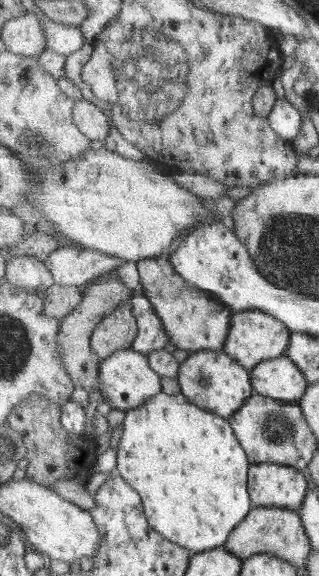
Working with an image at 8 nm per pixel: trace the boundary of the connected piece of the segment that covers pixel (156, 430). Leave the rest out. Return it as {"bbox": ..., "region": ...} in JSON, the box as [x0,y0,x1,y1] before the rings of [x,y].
{"bbox":[115,392,253,553],"region":[[[161,392],[145,405],[126,411],[123,425],[115,471],[141,494],[150,524],[163,537],[191,553],[225,546],[231,533],[253,508],[250,489],[247,489],[251,464],[230,420],[194,405],[182,392],[173,395]]]}

